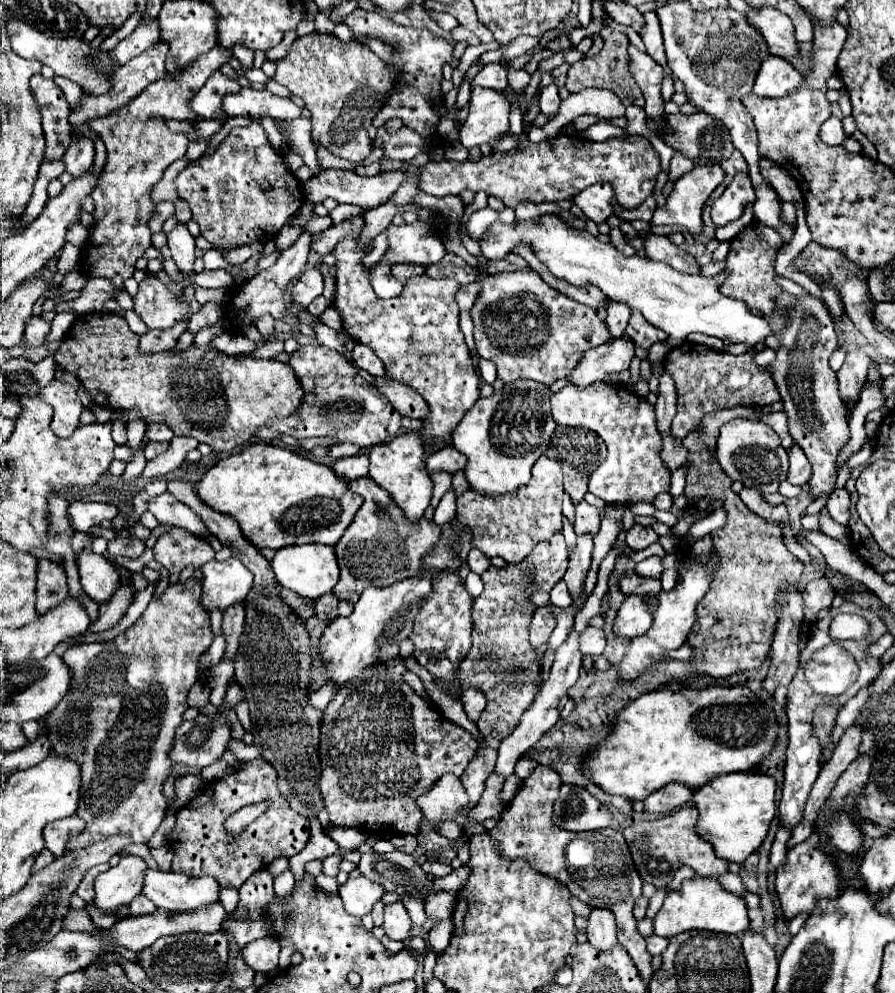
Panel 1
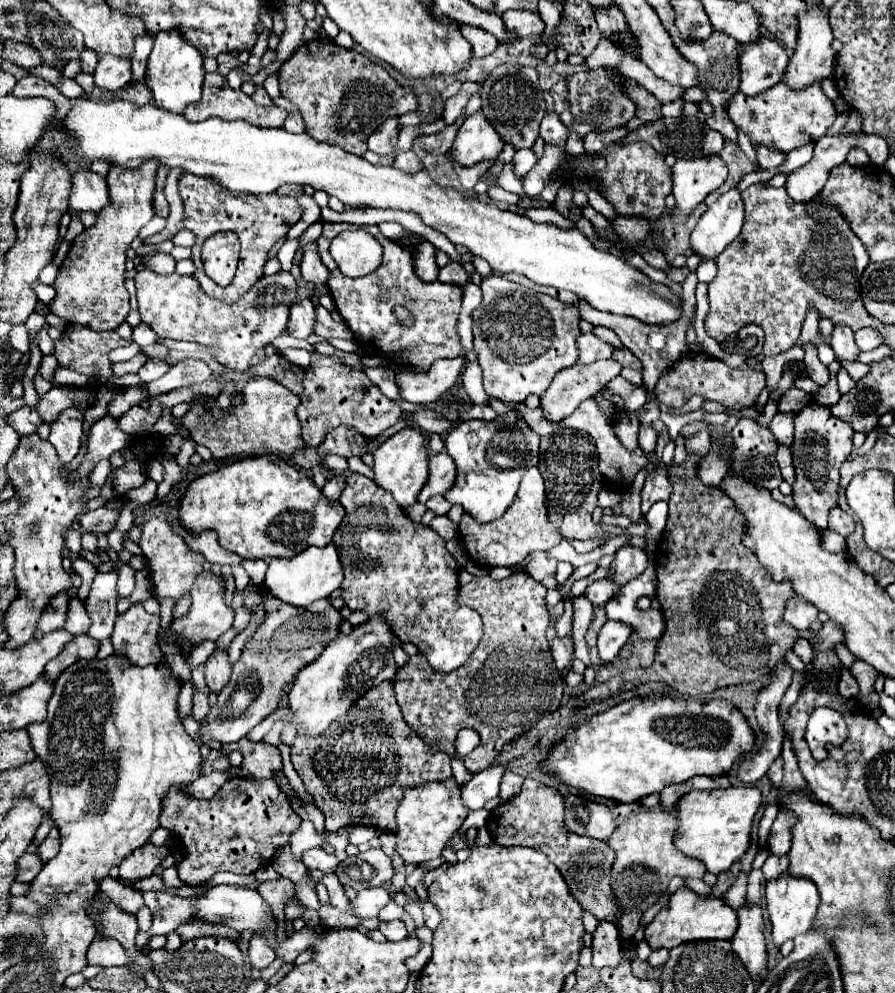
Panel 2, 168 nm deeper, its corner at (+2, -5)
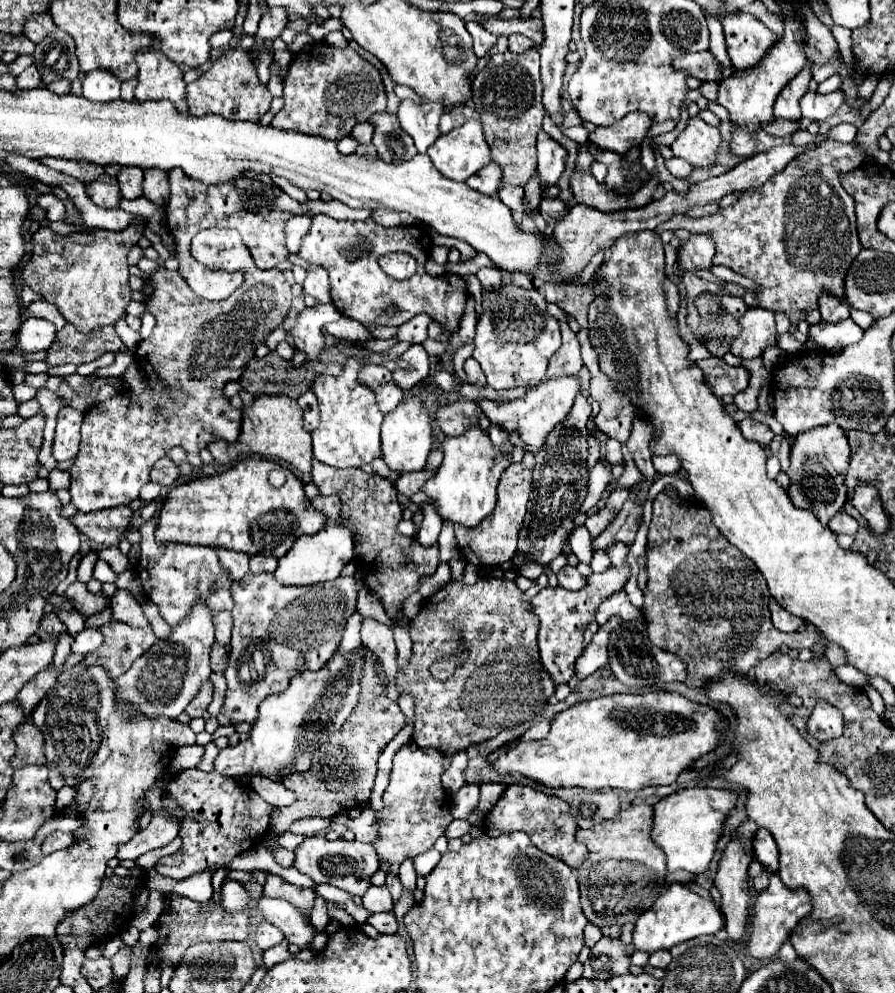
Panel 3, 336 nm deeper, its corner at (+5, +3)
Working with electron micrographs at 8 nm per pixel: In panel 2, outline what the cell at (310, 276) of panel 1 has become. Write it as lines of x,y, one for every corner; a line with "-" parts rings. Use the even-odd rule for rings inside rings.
309,297
297,299
291,307
291,317
287,323
287,331
293,337
305,339
307,335
313,333
313,325
315,325
315,305

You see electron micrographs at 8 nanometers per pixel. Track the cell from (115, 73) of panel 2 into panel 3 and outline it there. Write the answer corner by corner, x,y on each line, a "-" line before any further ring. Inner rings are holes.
92,71
86,75
84,97
90,101
116,101
120,97
120,81
110,71

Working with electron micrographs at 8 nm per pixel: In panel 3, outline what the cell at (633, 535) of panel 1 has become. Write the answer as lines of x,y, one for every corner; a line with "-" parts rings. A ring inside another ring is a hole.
608,569
604,573
596,573
588,577
588,585
578,591
568,591
562,587
544,587
532,601
530,611
538,617
538,651
540,651
540,663
546,667
546,673
550,679
554,679
554,685
568,683
574,675
574,661
584,649
584,629
588,623
594,621
598,605
610,597
612,593
620,591
628,581
628,571
616,571

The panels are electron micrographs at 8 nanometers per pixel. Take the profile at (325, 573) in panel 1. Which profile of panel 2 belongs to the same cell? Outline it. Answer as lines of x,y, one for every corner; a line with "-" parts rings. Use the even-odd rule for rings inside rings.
329,543
329,547
309,547
299,555
295,555
293,559
271,559
265,575
267,591
273,597
281,599
283,603
295,607
307,607
313,601
327,599
335,589
341,587
341,581
343,581
343,569
333,543

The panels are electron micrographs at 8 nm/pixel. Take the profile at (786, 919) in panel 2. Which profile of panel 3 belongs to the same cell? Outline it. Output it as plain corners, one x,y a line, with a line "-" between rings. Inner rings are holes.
778,875
768,877
768,887
756,897
756,903
752,905
752,931
750,937
744,943
744,955
750,955
754,959
770,959
778,953
784,941
788,941
792,929
798,925
798,921
812,909
810,895
806,895
804,889
790,891
784,887

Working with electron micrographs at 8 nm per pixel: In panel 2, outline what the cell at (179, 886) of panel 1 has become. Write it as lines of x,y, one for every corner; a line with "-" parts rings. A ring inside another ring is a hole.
217,885
217,887
211,887
209,891
205,891
203,895
197,895
197,897
179,897
179,895
171,895
165,891
145,891
143,899
145,899
145,905
153,913
153,925
146,932
138,932
135,947
137,951
141,951
153,935
169,935
179,925
189,923
189,921
223,923
223,925
233,927
239,933
247,931
247,929
255,931
259,927
273,925
273,923
281,921
281,917
277,917
269,909
269,905
261,899
261,895
257,891
251,891
251,889
239,887
239,885

